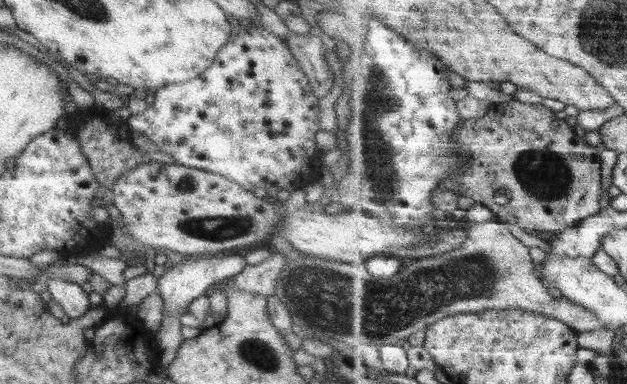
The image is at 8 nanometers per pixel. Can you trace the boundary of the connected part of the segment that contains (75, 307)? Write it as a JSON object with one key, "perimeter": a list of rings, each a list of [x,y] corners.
{"perimeter":[[[55,277],[46,279],[46,283],[52,299],[62,306],[65,315],[69,318],[82,317],[86,311],[93,307],[90,304],[89,294],[82,290],[79,283],[56,279]]]}

